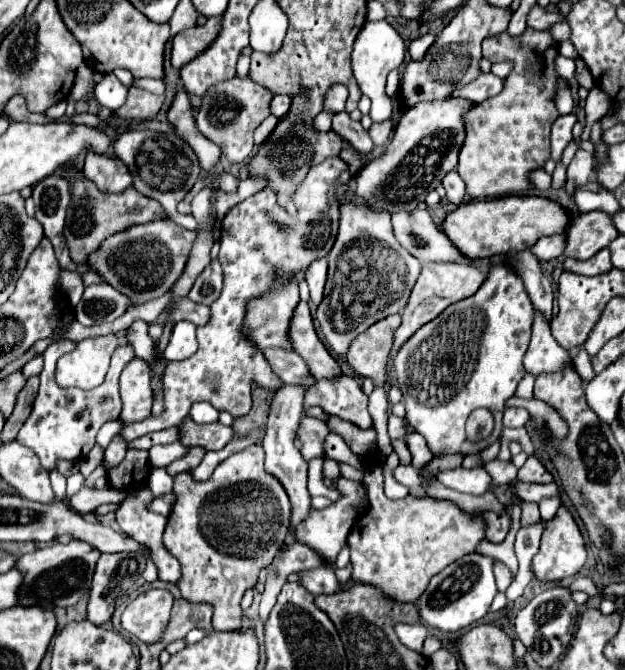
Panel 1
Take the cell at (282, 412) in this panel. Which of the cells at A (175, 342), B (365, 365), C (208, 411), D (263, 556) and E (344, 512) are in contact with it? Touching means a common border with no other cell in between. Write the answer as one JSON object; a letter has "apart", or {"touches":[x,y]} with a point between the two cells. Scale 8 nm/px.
{"A":"apart","B":"apart","C":"apart","D":{"touches":[280,483]},"E":{"touches":[303,519]}}

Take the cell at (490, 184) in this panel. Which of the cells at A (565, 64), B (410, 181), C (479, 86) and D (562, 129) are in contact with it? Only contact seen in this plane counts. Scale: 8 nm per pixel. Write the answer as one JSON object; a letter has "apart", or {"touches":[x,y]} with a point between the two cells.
{"A":{"touches":[554,66]},"B":{"touches":[465,135]},"C":{"touches":[493,95]},"D":{"touches":[549,135]}}

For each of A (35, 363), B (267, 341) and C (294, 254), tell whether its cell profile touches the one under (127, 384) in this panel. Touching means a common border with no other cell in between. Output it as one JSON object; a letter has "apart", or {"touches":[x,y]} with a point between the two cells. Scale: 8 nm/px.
{"A":"apart","B":"apart","C":{"touches":[138,420]}}

